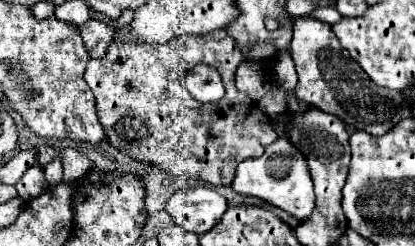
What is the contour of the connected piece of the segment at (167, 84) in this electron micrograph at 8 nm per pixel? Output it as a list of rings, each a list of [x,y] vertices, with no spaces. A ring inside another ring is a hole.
[[[215,30],[203,36],[177,36],[165,44],[115,40],[103,58],[89,60],[85,82],[95,96],[99,122],[103,124],[107,142],[113,148],[131,156],[133,160],[155,164],[163,172],[185,178],[191,188],[183,190],[209,188],[202,186],[207,184],[211,184],[211,190],[215,190],[217,186],[231,186],[237,164],[247,158],[259,158],[265,146],[279,138],[279,134],[273,130],[271,118],[267,118],[267,114],[263,114],[259,106],[251,98],[247,98],[247,94],[235,88],[235,70],[241,60],[243,56],[237,42],[225,30]],[[195,64],[213,66],[221,74],[223,84],[227,86],[227,100],[221,100],[217,104],[203,104],[187,92],[187,88],[183,86],[183,78]],[[99,72],[101,76],[105,76],[105,84],[99,84]]]

